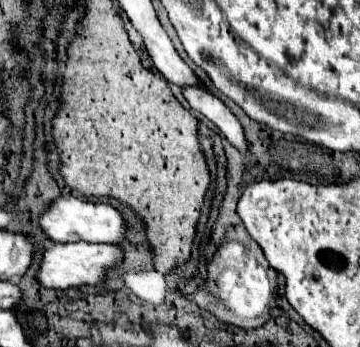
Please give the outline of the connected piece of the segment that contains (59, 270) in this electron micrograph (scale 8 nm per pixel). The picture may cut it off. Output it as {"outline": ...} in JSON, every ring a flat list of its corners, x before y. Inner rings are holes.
{"outline":[[74,242,74,244,54,244,42,252,40,268,36,272,36,280,44,288,54,290,66,290,72,286,104,286,104,274,108,268,114,268,122,262,122,250,118,246,110,244,86,244,86,242]]}

